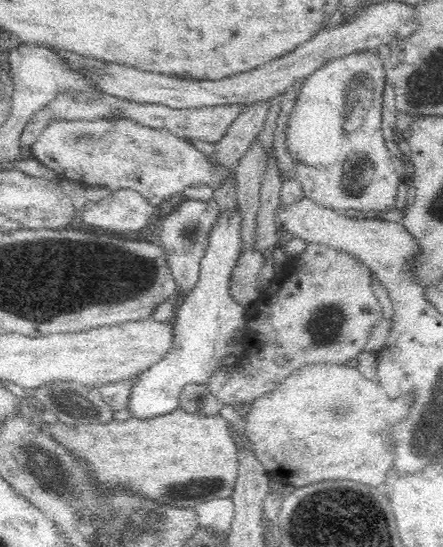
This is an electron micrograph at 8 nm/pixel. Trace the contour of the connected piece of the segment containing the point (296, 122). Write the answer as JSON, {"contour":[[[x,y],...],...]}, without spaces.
{"contour":[[[379,49],[354,51],[353,53],[333,58],[326,61],[319,69],[316,69],[311,75],[308,75],[299,90],[292,109],[288,129],[286,132],[286,145],[288,151],[296,163],[296,178],[302,183],[305,196],[313,201],[338,211],[345,209],[356,209],[361,217],[372,216],[375,213],[381,215],[385,210],[395,207],[395,197],[397,197],[397,187],[402,182],[395,172],[393,158],[391,158],[394,149],[384,138],[382,132],[382,113],[381,103],[385,93],[385,68],[383,68],[383,60],[379,54]]]}

